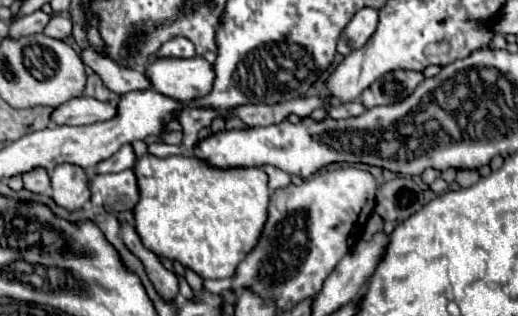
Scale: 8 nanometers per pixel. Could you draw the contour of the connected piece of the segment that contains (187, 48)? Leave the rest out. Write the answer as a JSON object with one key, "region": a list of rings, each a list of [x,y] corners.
{"region":[[[172,37],[170,41],[166,41],[162,45],[162,49],[158,51],[158,57],[184,57],[184,59],[190,59],[190,57],[196,57],[196,51],[194,51],[194,45],[186,37]]]}

